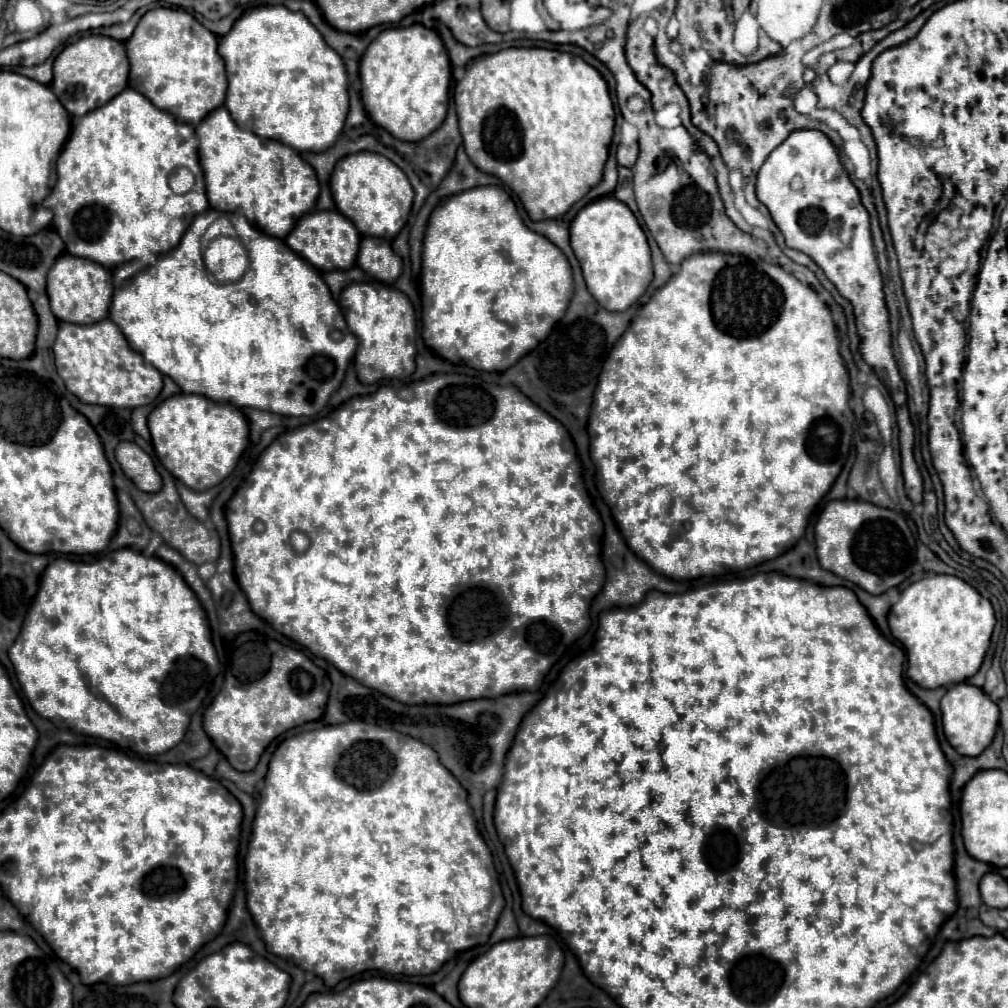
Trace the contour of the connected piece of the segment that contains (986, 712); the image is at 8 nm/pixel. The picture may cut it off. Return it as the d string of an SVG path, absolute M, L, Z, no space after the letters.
M955 684L941 698L943 712L943 732L949 744L963 756L979 756L993 740L997 722L999 722L999 706L977 686L973 684Z

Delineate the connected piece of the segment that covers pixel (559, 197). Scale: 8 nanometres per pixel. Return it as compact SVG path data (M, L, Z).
M507 48L507 50L499 50L495 54L487 54L487 56L481 56L481 58L473 60L469 64L467 76L461 82L457 82L453 96L455 96L459 130L461 130L461 136L463 136L463 146L465 146L467 156L471 158L471 162L481 172L493 174L499 180L503 180L505 184L509 184L511 190L521 198L521 202L523 202L523 206L525 206L525 210L527 210L527 214L533 222L563 216L595 184L601 182L603 168L605 168L605 162L607 162L607 156L609 156L609 144L611 144L611 138L613 138L613 128L615 128L615 110L613 110L613 102L609 98L605 78L593 66L589 66L583 58L579 58L575 54L559 52L559 50L547 50L547 48Z

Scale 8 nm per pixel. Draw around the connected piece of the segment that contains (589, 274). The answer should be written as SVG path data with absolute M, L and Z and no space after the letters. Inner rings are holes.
M613 196L589 202L571 222L571 248L593 298L609 312L627 310L653 280L651 250L635 214Z

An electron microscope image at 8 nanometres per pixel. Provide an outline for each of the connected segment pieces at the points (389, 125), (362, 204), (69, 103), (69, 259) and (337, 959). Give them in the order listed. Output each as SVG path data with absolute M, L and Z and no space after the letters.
M411 24L407 28L387 28L383 30L365 50L359 66L361 74L361 98L369 118L397 136L399 140L421 140L429 132L437 130L449 108L449 84L451 84L451 62L441 36L423 24Z
M357 152L341 158L331 176L331 194L339 212L347 216L361 234L383 234L377 238L385 240L393 240L393 234L407 224L415 196L405 172L375 152Z
M85 36L65 46L53 64L51 90L61 100L65 110L73 116L83 116L101 104L107 104L127 86L129 62L125 46L119 40L107 36Z
M61 254L47 274L47 294L51 300L51 310L63 322L95 324L97 320L107 318L113 290L113 276L105 266L71 254Z
M345 722L337 726L299 732L283 740L269 762L265 788L261 790L245 858L247 908L261 930L267 950L295 962L307 972L315 972L327 986L335 986L337 982L365 970L383 970L403 976L433 974L457 952L485 944L505 906L505 898L497 882L493 856L477 830L477 822L473 818L467 796L467 790L439 762L439 756L431 746L397 730L385 730L377 724L367 722Z

